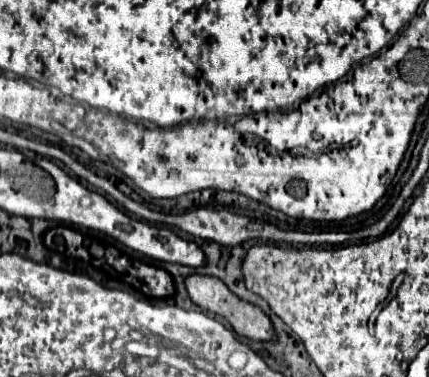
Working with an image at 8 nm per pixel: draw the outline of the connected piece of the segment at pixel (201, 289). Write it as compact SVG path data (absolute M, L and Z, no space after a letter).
M189 275L185 279L185 285L187 285L187 291L189 291L189 297L195 305L199 305L201 309L205 311L211 311L215 315L221 315L223 319L227 319L231 323L231 327L235 329L237 335L243 335L243 337L249 337L253 341L273 341L277 335L275 335L275 327L269 319L269 315L263 313L261 307L253 305L253 303L247 303L247 301L241 301L235 293L229 293L229 289L225 289L225 283L219 281L217 277L209 277L209 275Z

